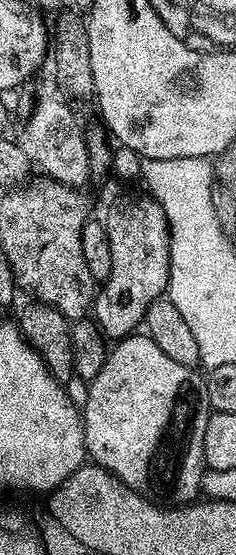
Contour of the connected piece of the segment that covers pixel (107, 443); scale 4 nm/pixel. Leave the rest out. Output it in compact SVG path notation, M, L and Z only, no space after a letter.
M131 334L123 336L107 351L104 366L100 366L100 374L96 374L94 380L89 381L88 402L81 408L82 413L82 439L85 451L89 459L97 464L99 468L108 470L124 486L136 490L147 500L155 501L163 506L181 506L193 504L199 499L202 492L202 473L206 468L204 462L204 426L208 426L208 418L212 411L206 381L201 375L197 376L195 369L188 365L180 365L175 359L168 358L149 334Z

